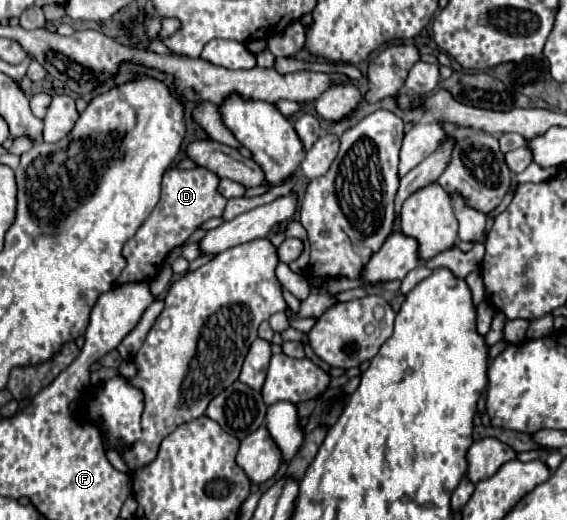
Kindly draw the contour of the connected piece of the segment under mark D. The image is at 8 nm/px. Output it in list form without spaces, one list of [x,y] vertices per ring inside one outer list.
[[[172,167],[164,173],[162,195],[160,195],[158,205],[154,207],[150,217],[140,225],[136,235],[132,239],[128,239],[124,245],[122,255],[128,261],[128,265],[124,267],[122,275],[118,277],[118,281],[116,281],[118,285],[130,283],[130,281],[156,279],[164,257],[174,247],[182,245],[204,221],[208,221],[212,217],[222,217],[222,211],[226,207],[226,199],[216,191],[218,181],[220,179],[204,167],[196,167],[196,169]]]

